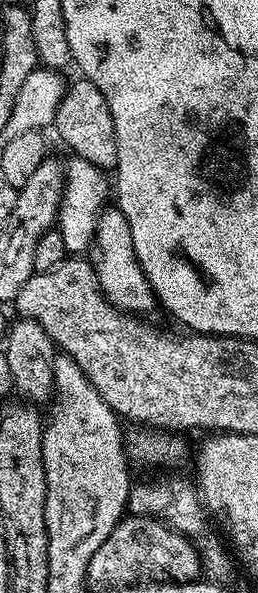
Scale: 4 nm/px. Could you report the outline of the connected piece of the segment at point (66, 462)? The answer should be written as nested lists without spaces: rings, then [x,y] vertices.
[[[60,353],[53,358],[52,364],[54,365],[54,385],[56,386],[54,392],[54,399],[56,403],[56,409],[52,413],[52,417],[50,421],[46,423],[46,428],[44,430],[44,444],[42,445],[42,457],[44,458],[44,468],[46,469],[46,521],[50,521],[50,525],[56,525],[56,521],[60,523],[64,517],[66,517],[66,523],[68,523],[68,517],[106,517],[106,523],[108,523],[108,527],[110,530],[114,530],[116,524],[120,522],[122,516],[125,514],[127,505],[128,505],[128,493],[130,490],[130,482],[128,483],[128,467],[130,468],[130,460],[126,454],[126,435],[125,432],[120,432],[120,423],[121,420],[118,418],[115,411],[113,411],[110,405],[106,405],[106,401],[102,401],[102,397],[98,393],[96,389],[94,389],[93,385],[89,380],[85,377],[80,369],[78,369],[78,365],[74,362],[74,360],[66,354]]]

